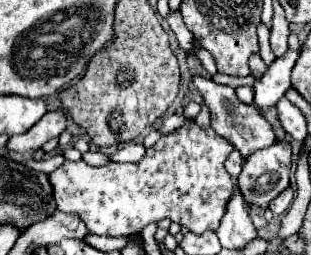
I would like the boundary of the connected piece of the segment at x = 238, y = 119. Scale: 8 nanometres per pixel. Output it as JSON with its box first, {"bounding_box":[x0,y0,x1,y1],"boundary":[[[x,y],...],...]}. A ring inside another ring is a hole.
{"bounding_box":[193,77,275,157],"boundary":[[[195,77],[193,83],[201,91],[203,101],[211,111],[211,127],[217,131],[217,135],[221,135],[225,141],[229,141],[243,157],[249,157],[251,153],[275,143],[275,133],[271,129],[271,123],[263,117],[263,113],[255,105],[241,103],[235,95],[235,89],[217,85],[211,79],[203,79],[203,77]]]}

